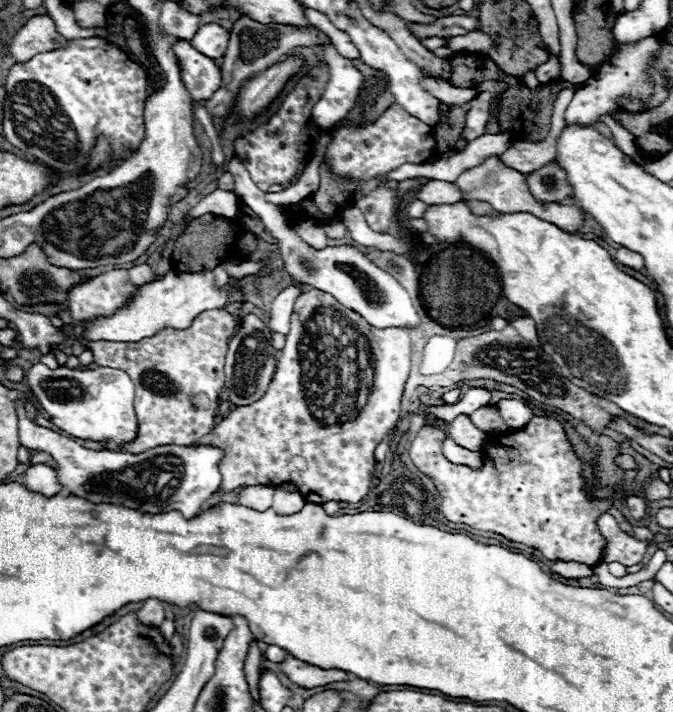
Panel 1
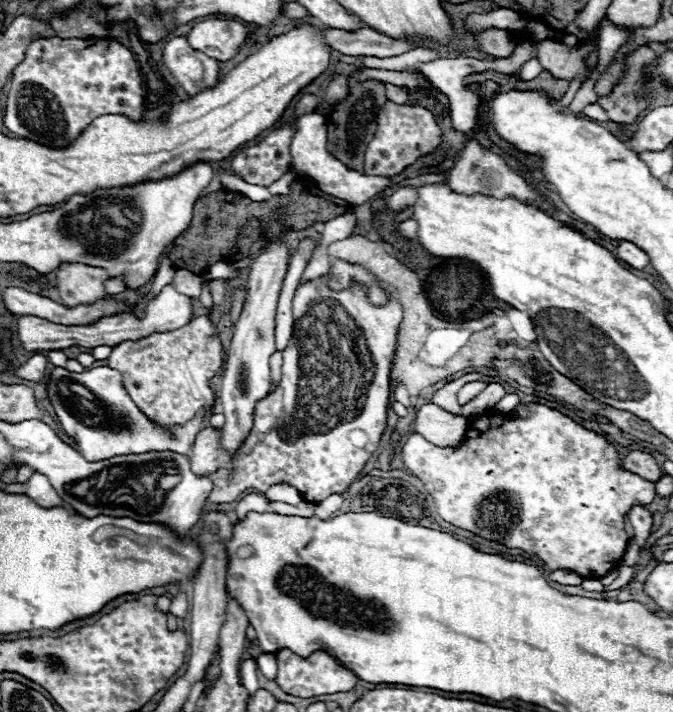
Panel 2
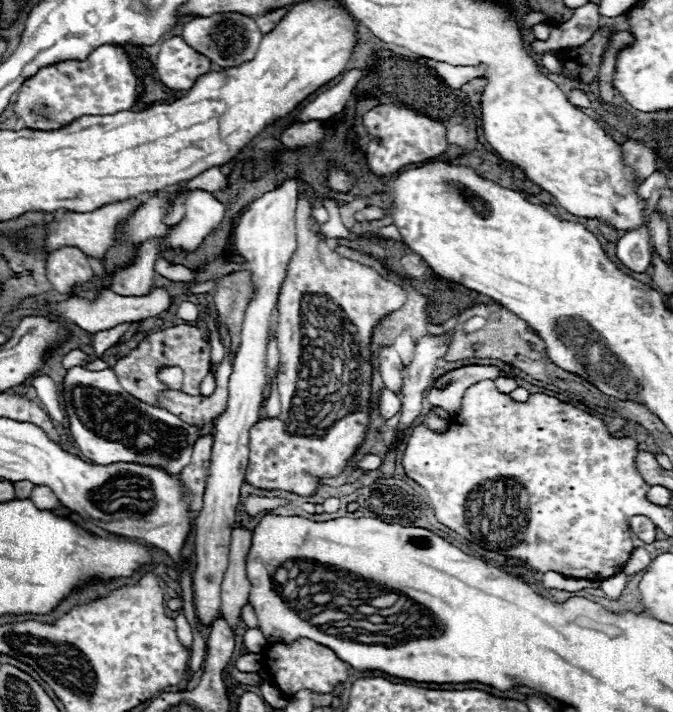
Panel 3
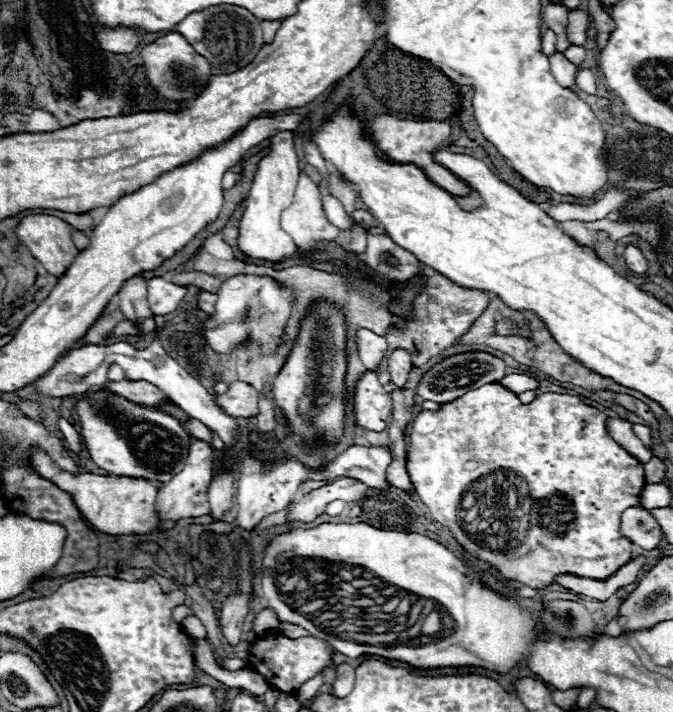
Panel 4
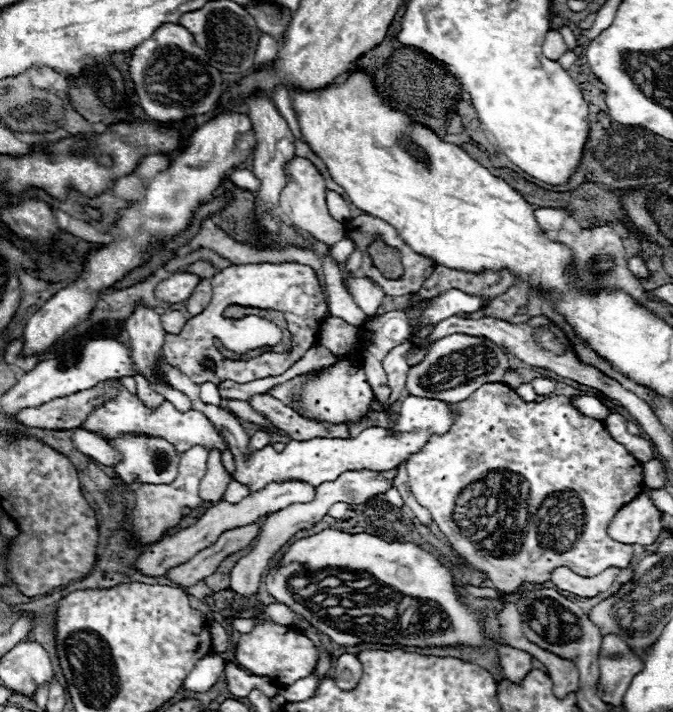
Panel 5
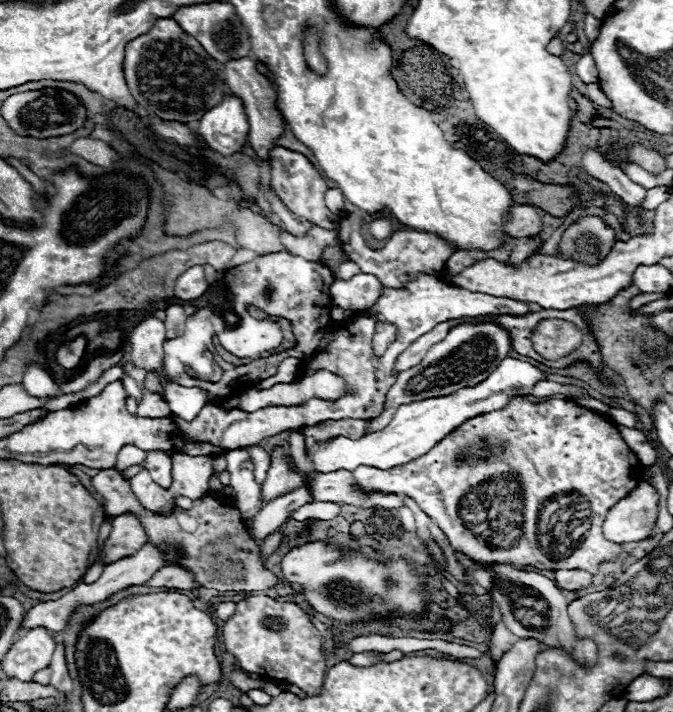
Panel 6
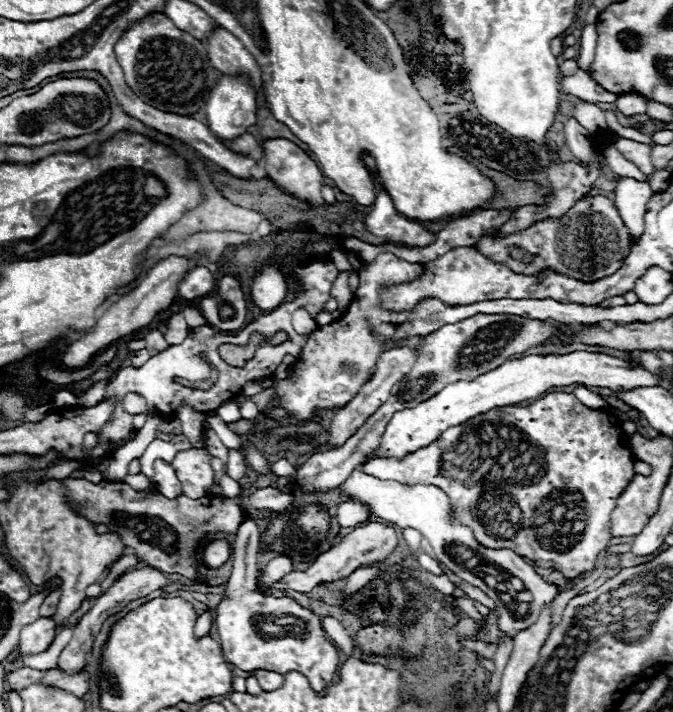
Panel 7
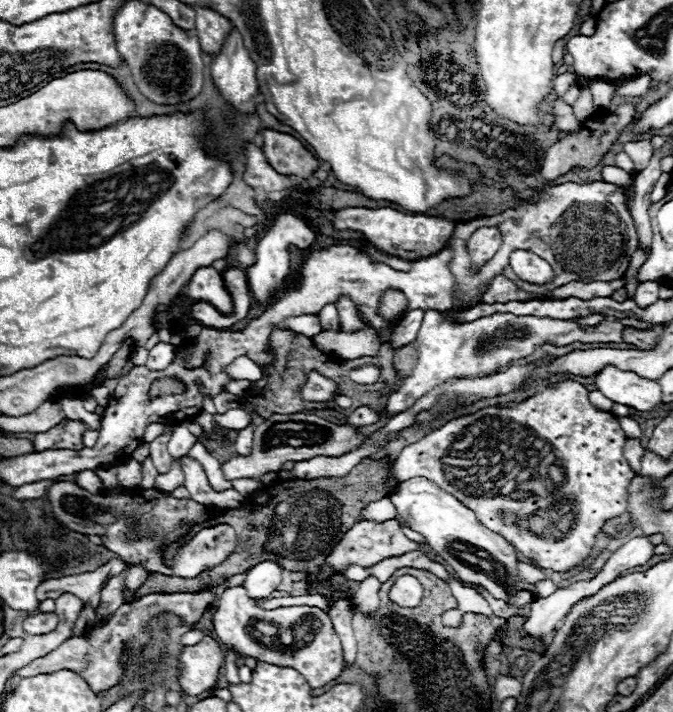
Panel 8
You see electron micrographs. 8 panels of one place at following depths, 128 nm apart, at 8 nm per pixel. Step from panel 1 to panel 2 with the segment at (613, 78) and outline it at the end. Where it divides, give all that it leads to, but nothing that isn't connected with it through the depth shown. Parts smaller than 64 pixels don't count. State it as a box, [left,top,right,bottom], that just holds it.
[570,18,626,114]

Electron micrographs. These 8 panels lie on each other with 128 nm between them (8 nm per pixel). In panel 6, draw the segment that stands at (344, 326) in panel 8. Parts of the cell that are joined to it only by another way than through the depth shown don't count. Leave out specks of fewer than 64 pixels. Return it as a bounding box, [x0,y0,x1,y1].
[336,260,360,280]

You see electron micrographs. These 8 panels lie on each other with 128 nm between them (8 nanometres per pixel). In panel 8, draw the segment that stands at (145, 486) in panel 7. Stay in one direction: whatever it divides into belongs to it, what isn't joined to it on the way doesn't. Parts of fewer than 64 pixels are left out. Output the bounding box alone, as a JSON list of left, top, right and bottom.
[116,458,140,488]

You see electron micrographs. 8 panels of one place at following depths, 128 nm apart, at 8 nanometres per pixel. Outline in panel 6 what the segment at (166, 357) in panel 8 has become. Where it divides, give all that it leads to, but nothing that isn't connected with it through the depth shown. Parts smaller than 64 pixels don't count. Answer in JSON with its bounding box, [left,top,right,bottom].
[130,318,166,370]

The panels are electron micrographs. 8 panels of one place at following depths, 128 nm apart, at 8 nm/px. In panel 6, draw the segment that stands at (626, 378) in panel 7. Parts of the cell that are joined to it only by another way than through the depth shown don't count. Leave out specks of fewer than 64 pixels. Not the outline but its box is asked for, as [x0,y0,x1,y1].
[310,358,546,472]

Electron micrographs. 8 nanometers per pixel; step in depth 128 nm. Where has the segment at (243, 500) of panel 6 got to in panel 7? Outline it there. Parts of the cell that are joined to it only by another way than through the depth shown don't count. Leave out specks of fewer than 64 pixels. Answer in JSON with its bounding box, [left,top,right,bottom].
[214,520,340,692]

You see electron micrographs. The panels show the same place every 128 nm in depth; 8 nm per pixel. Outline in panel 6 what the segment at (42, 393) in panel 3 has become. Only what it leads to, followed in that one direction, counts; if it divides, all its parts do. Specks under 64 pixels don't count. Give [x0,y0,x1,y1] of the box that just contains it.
[116,446,146,470]

